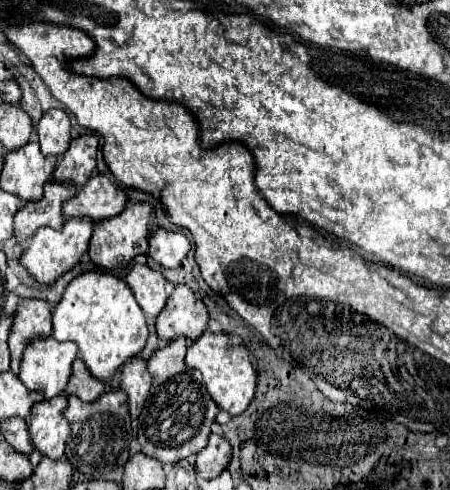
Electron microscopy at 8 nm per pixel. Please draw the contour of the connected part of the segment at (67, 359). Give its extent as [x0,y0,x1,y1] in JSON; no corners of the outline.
[18,336,78,400]

